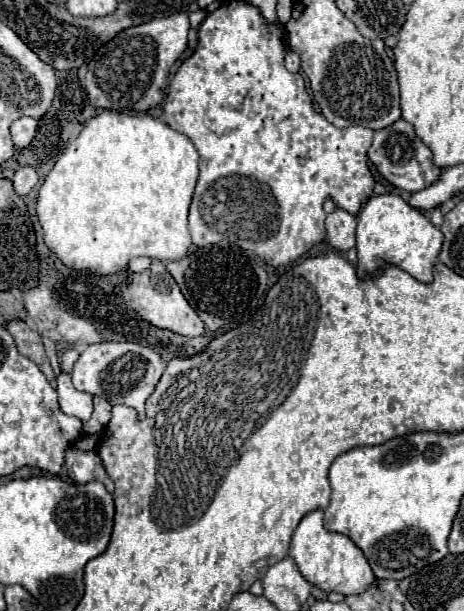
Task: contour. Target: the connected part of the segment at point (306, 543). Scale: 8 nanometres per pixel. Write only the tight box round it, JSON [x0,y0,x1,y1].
[289,509,375,595]

